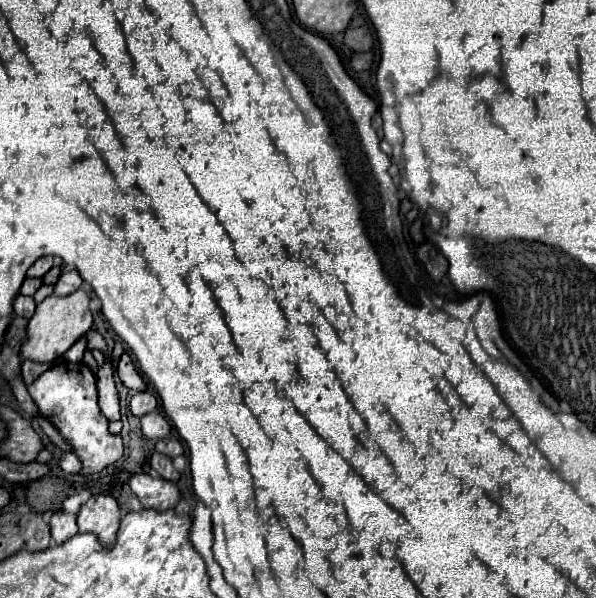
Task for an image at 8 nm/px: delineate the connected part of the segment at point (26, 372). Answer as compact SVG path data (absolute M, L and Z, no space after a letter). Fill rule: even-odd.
M24 360L22 364L22 376L24 376L24 382L26 384L32 384L32 380L36 380L42 372L46 372L48 368L52 368L52 362L50 364L38 364L38 362L32 362L32 360Z

